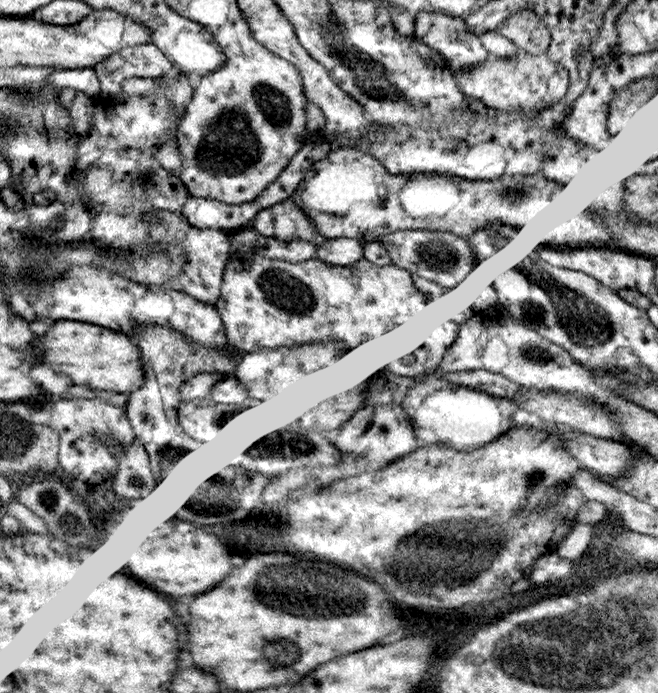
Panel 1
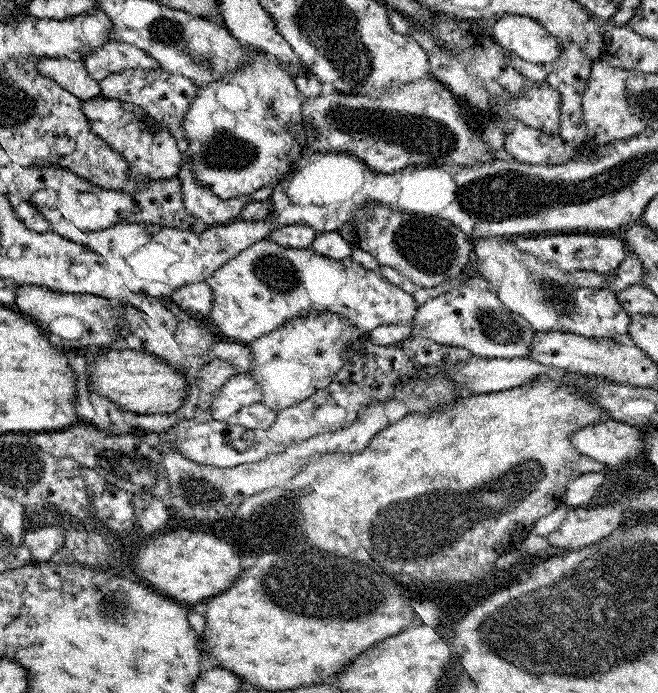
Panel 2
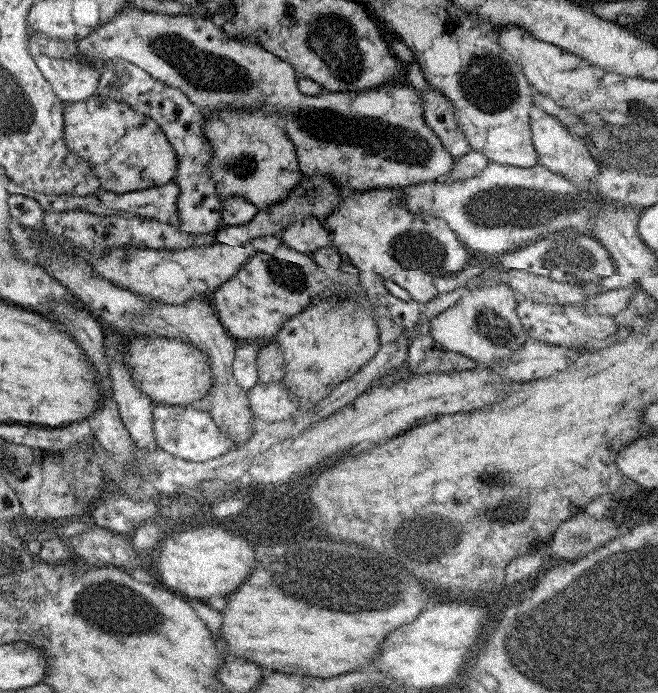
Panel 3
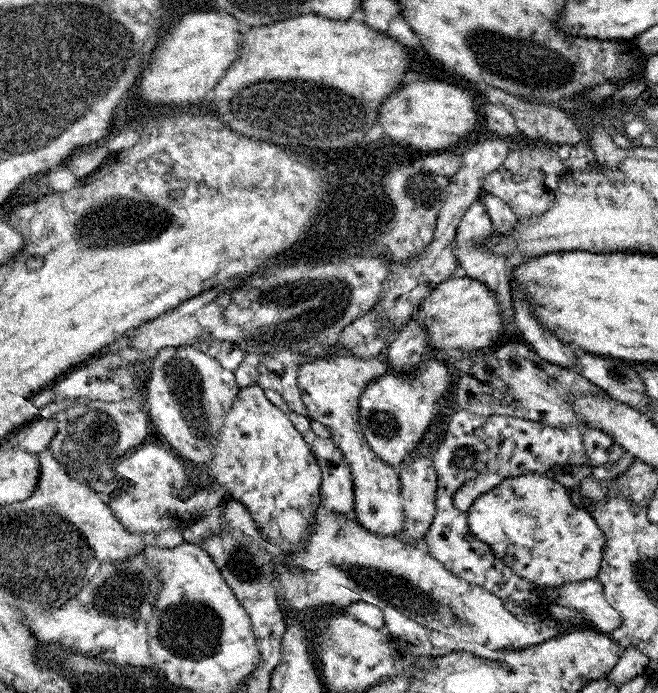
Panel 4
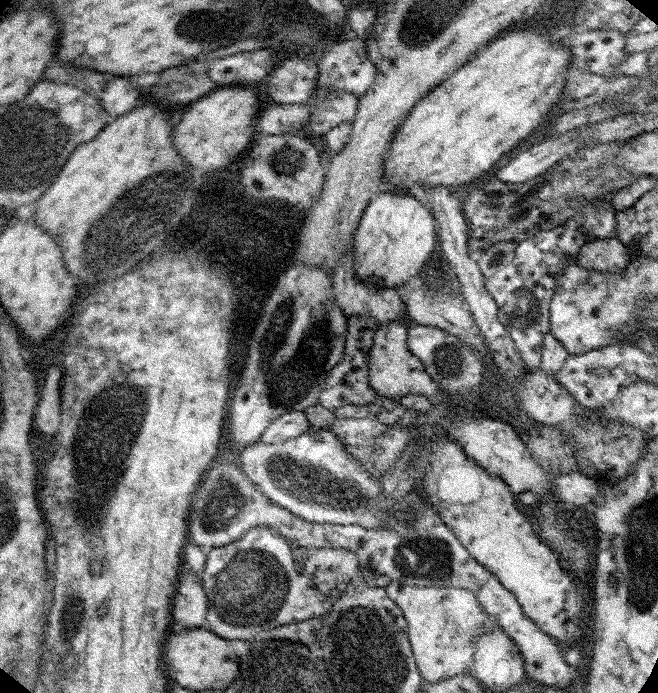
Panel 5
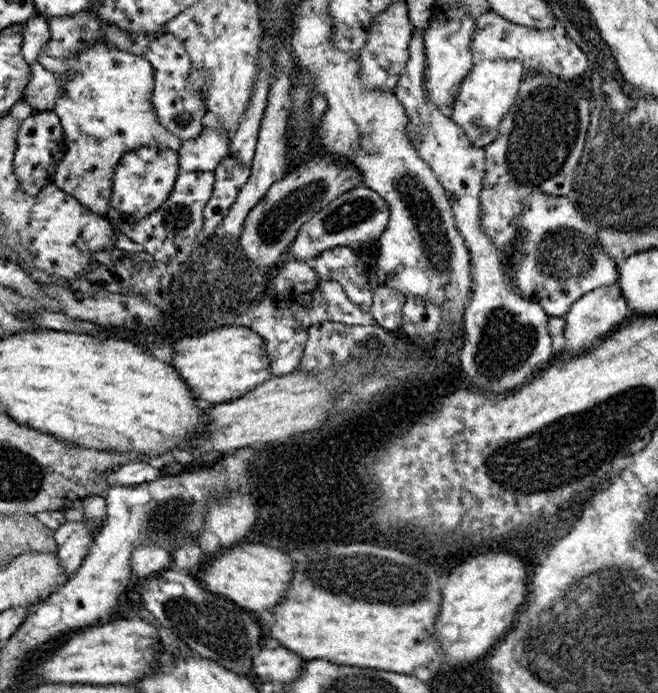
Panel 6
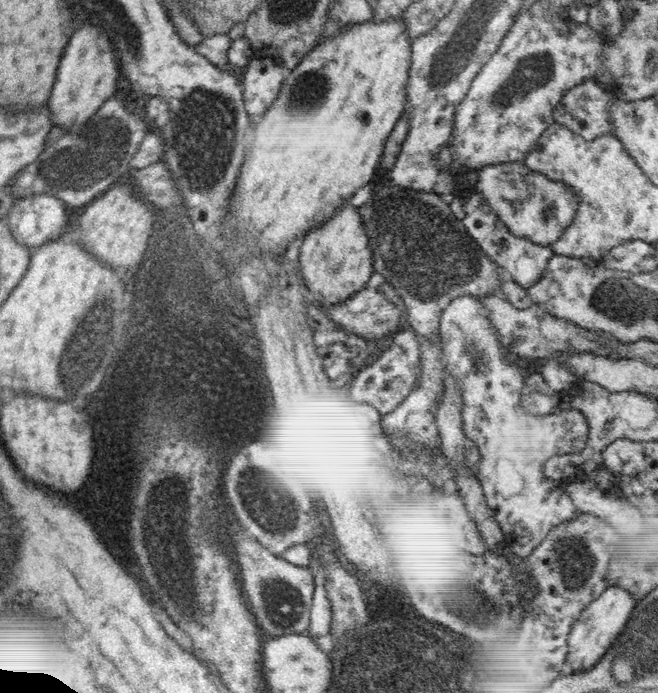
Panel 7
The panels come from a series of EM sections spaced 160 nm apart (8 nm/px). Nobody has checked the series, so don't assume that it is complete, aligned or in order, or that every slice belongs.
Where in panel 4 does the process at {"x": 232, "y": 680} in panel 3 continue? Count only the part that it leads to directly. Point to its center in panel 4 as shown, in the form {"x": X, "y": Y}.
{"x": 378, "y": 8}

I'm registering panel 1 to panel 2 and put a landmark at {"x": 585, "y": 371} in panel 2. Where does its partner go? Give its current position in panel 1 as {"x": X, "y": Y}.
{"x": 604, "y": 394}

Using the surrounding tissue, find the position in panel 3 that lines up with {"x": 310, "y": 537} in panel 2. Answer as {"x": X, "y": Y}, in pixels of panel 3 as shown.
{"x": 311, "y": 527}

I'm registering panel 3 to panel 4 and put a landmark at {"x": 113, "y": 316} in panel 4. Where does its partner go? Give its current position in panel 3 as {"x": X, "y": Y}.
{"x": 542, "y": 380}

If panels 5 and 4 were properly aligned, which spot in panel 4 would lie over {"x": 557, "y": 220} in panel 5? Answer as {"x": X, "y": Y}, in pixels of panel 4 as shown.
{"x": 562, "y": 429}

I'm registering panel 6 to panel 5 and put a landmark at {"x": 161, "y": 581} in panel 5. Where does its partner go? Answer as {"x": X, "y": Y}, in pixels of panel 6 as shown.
{"x": 617, "y": 331}

